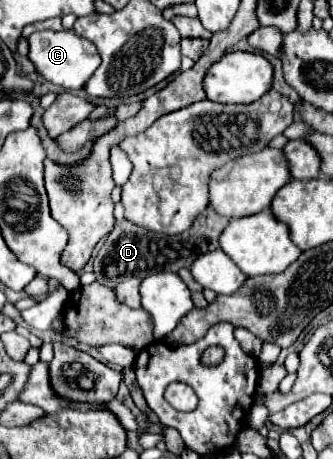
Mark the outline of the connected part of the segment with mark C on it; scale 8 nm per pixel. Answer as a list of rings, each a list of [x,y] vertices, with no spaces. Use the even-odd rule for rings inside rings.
[[[38,31],[30,35],[28,43],[30,43],[28,59],[36,65],[36,71],[44,79],[68,91],[80,91],[86,85],[86,81],[92,77],[92,73],[100,67],[100,55],[96,45],[76,35],[74,31]]]

